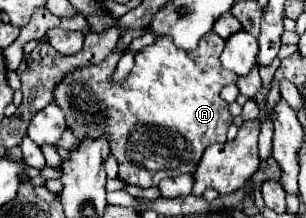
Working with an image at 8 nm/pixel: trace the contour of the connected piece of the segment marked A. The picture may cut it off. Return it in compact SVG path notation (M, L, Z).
M126 30L116 50L100 66L68 74L56 86L56 104L64 110L68 128L72 128L76 138L110 136L112 154L116 154L120 166L120 180L148 188L158 186L164 178L192 174L210 144L226 142L232 114L220 92L224 86L234 84L238 74L222 68L220 54L226 40L210 32L196 50L180 50L170 38L160 38L136 54L134 70L126 82L112 84L112 70L136 36L138 30Z

